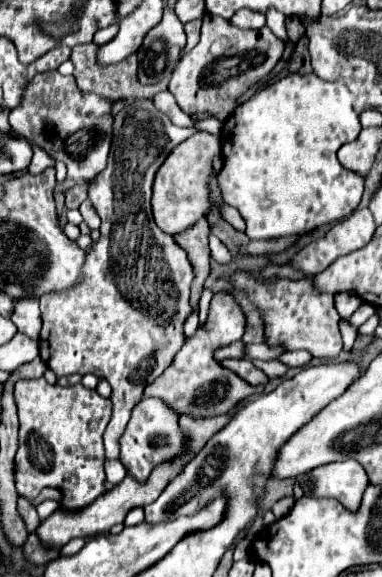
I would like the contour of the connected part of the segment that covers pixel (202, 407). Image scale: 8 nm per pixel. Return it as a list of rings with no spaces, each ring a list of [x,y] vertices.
[[[217,292],[211,300],[207,322],[201,324],[191,338],[185,338],[183,348],[175,354],[169,368],[165,368],[165,372],[159,378],[147,384],[145,396],[161,398],[177,414],[191,414],[193,418],[203,418],[203,416],[229,414],[241,400],[245,400],[247,396],[259,394],[263,386],[247,384],[235,372],[223,368],[221,362],[215,360],[213,356],[215,350],[225,346],[225,342],[241,340],[245,326],[247,326],[247,316],[237,304],[237,300],[233,298],[233,294]]]

